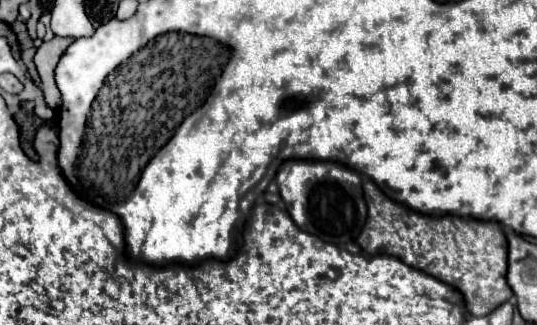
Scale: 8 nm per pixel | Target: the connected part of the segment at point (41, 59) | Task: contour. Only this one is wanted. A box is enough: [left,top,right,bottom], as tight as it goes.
[35,37,71,109]

